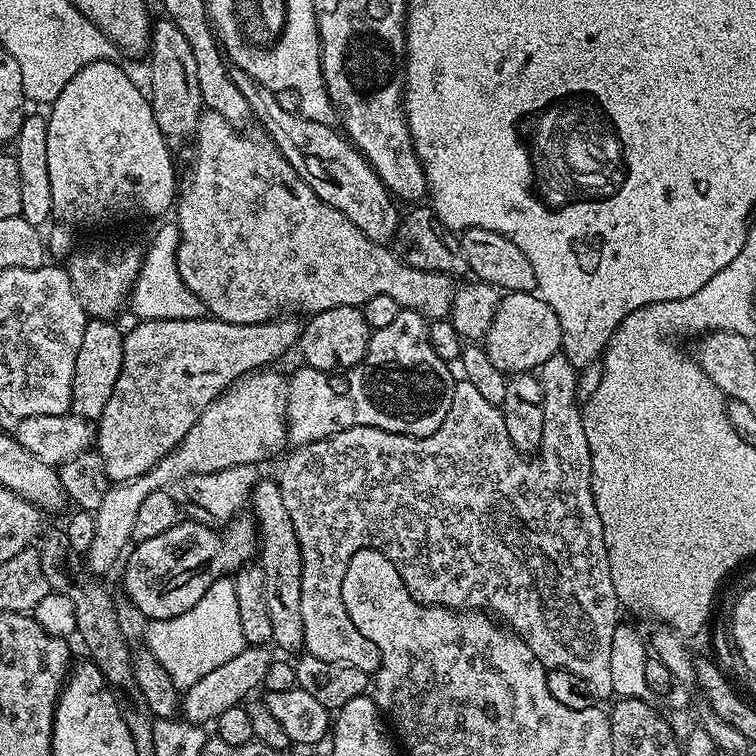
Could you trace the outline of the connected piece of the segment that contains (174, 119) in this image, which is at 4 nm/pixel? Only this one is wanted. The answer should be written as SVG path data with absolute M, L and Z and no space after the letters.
M161 18L150 28L150 53L152 52L152 113L158 122L158 130L169 141L184 140L193 135L202 115L202 97L198 86L198 62L194 62L194 50L178 30L174 20Z

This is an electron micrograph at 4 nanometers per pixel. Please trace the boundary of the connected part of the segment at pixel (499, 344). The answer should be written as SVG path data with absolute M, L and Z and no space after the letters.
M510 292L501 295L500 305L496 307L494 322L485 334L482 346L487 350L490 362L506 374L532 372L540 369L543 363L560 347L560 323L539 295L530 292Z

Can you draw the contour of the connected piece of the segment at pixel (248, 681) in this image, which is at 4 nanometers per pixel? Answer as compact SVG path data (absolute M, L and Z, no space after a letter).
M245 646L237 656L230 658L230 662L222 662L222 666L210 670L206 678L198 678L194 686L183 689L182 699L178 705L183 719L190 724L208 726L218 719L222 710L230 710L247 701L253 695L251 692L263 685L266 672L273 662L273 653L270 654L268 651L269 649L264 646Z

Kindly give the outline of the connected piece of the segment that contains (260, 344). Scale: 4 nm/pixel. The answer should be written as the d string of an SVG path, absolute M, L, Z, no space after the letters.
M201 318L194 320L143 320L136 322L132 329L127 329L124 338L124 353L122 354L122 374L118 374L118 382L114 382L114 394L110 394L110 402L106 402L106 410L102 410L98 423L94 428L94 448L100 453L100 463L104 465L104 474L109 481L123 482L133 480L146 474L163 458L169 456L174 449L186 438L186 434L198 422L198 418L216 401L220 393L231 388L242 376L247 376L263 366L268 366L271 360L276 360L288 347L297 343L302 331L301 325L295 324L292 318L273 318L262 324L227 324L225 320Z

